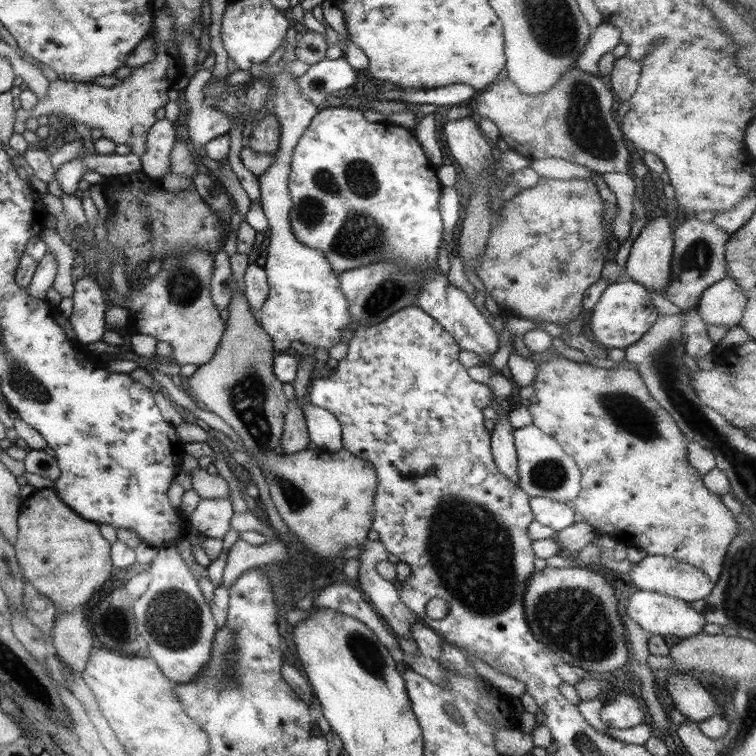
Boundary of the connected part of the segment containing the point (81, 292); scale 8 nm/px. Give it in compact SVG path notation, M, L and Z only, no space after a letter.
M83 274L73 284L72 311L68 321L75 332L74 341L87 345L101 340L105 332L105 302L96 281Z

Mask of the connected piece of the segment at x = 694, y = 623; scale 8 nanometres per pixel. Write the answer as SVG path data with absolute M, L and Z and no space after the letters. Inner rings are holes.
M637 589L627 597L625 615L633 619L644 631L672 641L678 641L687 636L695 636L701 633L701 628L705 626L705 619L699 611L693 610L691 605L677 598L669 597L659 593L652 593L647 590Z

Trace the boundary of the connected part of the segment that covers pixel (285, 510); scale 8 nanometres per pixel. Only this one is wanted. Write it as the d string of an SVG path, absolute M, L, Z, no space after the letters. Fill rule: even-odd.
M229 274L227 278L229 302L226 306L228 318L224 322L223 334L219 346L215 348L211 360L199 365L190 377L184 379L186 389L201 403L206 410L221 418L237 434L241 445L255 460L263 478L269 487L270 498L287 526L297 540L321 559L335 559L342 556L341 551L347 547L358 547L367 540L367 532L373 521L373 497L376 490L376 475L369 462L353 457L345 450L331 453L327 450L299 450L299 453L278 456L275 448L280 446L283 427L283 412L287 399L272 371L274 348L270 336L261 328L257 315L254 315L243 292L237 292L235 280Z

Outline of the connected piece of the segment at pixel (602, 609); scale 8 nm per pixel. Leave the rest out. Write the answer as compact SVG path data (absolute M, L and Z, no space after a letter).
M572 564L531 572L523 592L527 627L543 648L549 648L573 668L611 672L627 662L628 640L611 586L597 573Z

